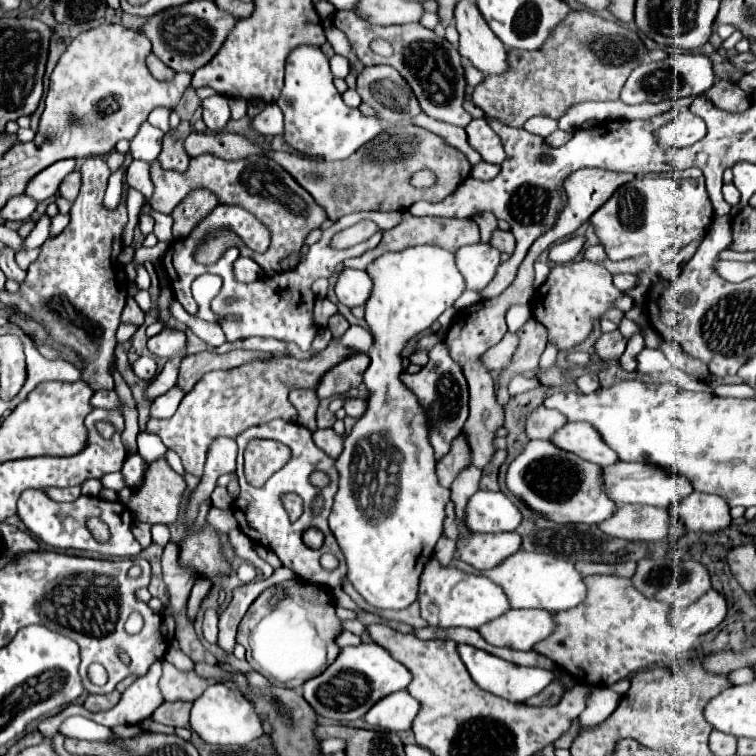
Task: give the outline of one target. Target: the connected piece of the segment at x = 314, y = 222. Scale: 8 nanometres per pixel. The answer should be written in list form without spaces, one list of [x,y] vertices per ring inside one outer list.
[[[203,154],[191,160],[189,170],[185,174],[179,174],[175,170],[163,170],[155,160],[151,164],[151,182],[155,186],[155,192],[151,196],[151,208],[159,212],[171,212],[193,188],[207,188],[217,194],[221,204],[237,204],[253,212],[271,230],[271,246],[263,254],[241,246],[241,242],[237,242],[237,248],[241,250],[241,256],[253,258],[263,268],[265,276],[283,272],[281,260],[293,252],[299,252],[305,244],[305,236],[327,220],[327,212],[311,198],[311,194],[301,188],[289,172],[285,172],[267,156],[247,156],[239,162],[225,162],[217,156]]]

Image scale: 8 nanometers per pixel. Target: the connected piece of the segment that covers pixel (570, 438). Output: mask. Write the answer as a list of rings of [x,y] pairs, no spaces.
[[[569,422],[565,428],[559,428],[551,438],[551,444],[565,452],[573,452],[583,460],[595,462],[601,468],[617,462],[617,454],[603,442],[603,438],[595,432],[595,428],[587,422]]]

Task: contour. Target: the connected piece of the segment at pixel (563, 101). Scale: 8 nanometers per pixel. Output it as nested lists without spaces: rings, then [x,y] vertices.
[[[589,10],[569,12],[537,52],[511,48],[507,52],[509,72],[485,76],[485,80],[475,86],[471,98],[487,118],[497,118],[515,128],[521,128],[527,118],[537,114],[559,118],[577,102],[619,100],[625,80],[643,62],[645,52],[641,38],[623,24],[605,20]]]

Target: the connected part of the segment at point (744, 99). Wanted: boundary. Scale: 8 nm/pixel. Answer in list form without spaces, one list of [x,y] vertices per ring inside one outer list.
[[[717,80],[715,86],[709,88],[709,92],[703,92],[701,96],[711,100],[719,110],[733,112],[733,114],[745,112],[751,106],[749,94],[739,90],[733,82],[725,82],[725,80]]]

